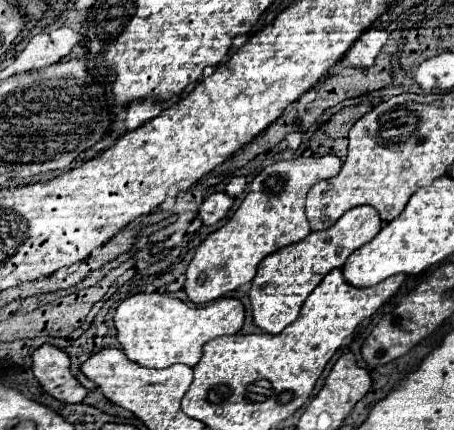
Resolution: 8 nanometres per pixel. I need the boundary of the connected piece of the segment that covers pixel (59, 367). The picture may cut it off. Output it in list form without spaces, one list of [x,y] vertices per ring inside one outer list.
[[[43,344],[33,352],[33,374],[53,398],[61,402],[83,402],[87,390],[77,382],[69,370],[69,356],[51,344]]]

